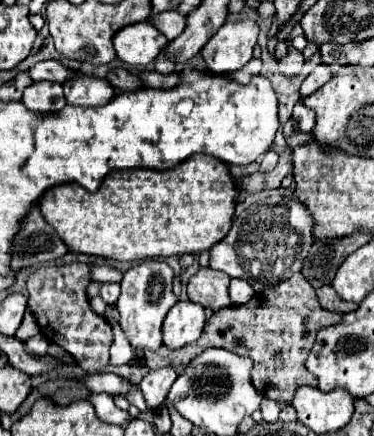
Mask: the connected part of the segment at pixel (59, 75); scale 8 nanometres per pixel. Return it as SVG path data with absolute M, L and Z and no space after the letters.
M53 59L37 63L33 69L29 69L29 73L35 81L47 79L47 81L55 81L55 83L65 83L67 79L77 75L77 71L71 71L71 69L63 67L59 61L53 61Z

